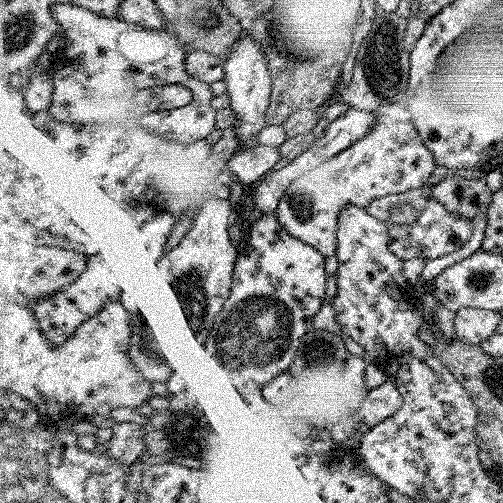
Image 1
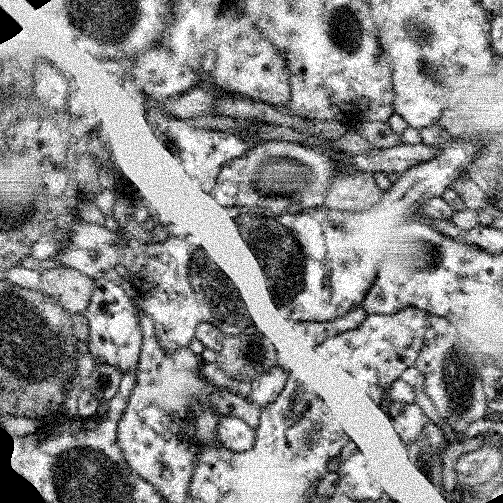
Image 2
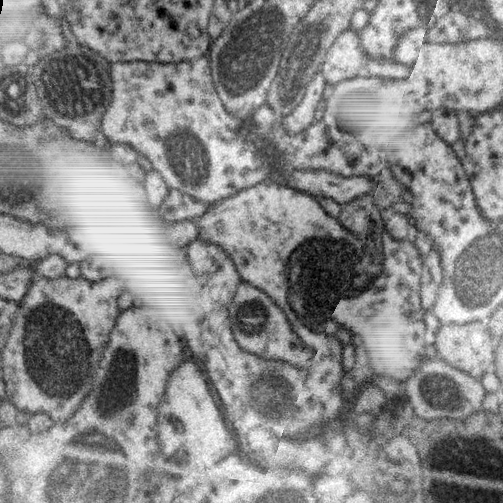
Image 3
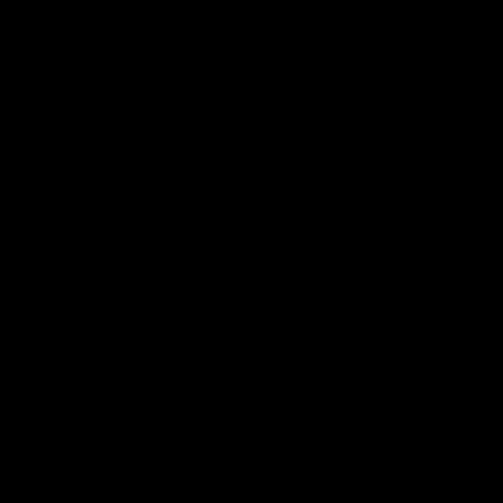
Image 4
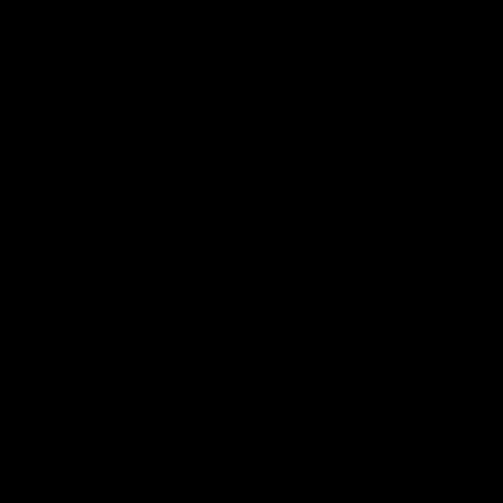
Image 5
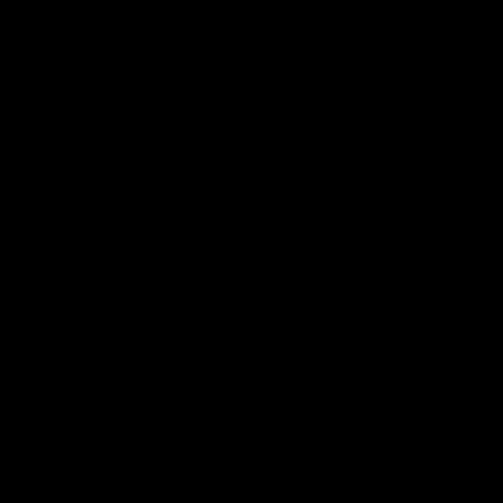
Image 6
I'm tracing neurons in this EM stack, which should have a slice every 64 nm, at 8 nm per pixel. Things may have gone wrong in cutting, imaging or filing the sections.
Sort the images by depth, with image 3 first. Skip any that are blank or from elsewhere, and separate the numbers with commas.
3, 2, 1

